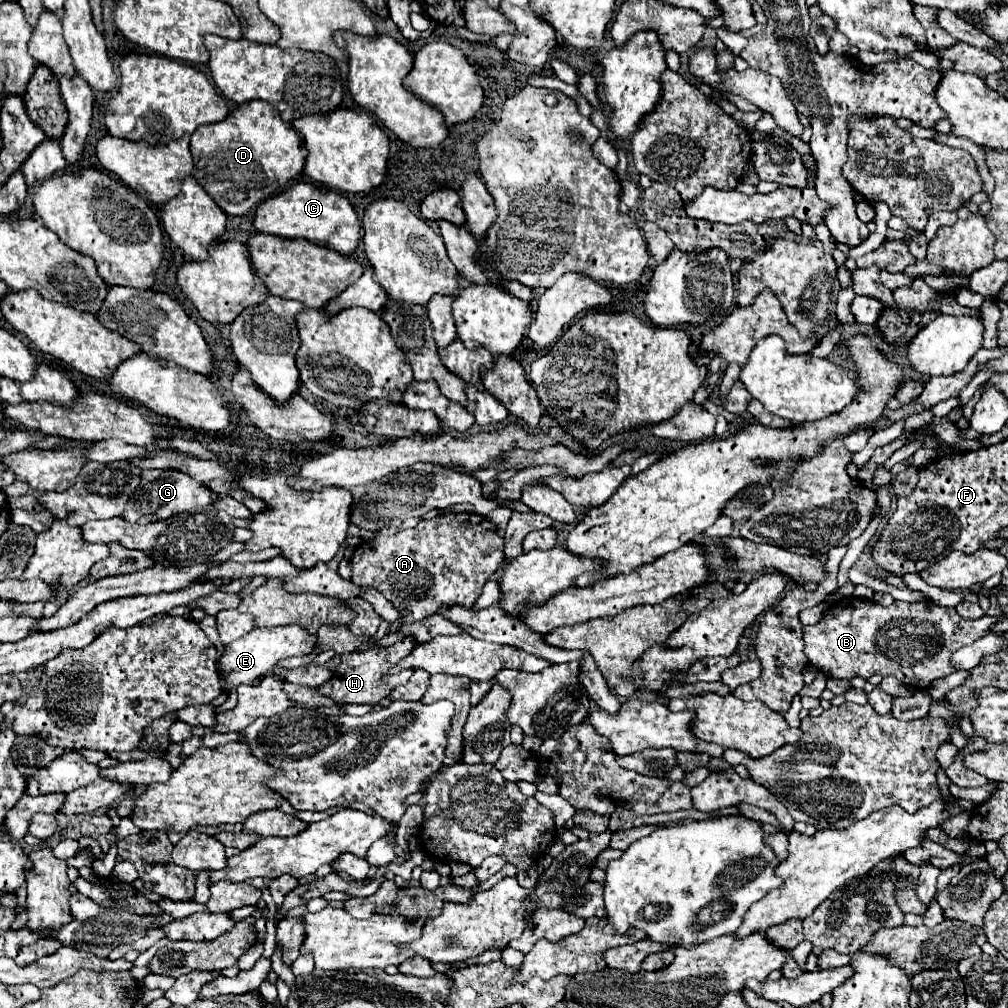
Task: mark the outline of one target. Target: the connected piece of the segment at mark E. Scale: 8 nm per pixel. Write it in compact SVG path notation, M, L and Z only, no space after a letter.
M279 626L279 628L253 628L243 638L227 644L223 648L223 654L219 658L221 668L221 688L225 694L231 694L237 690L243 682L259 682L265 674L269 674L279 660L289 656L307 656L315 648L315 636L307 634L301 626Z

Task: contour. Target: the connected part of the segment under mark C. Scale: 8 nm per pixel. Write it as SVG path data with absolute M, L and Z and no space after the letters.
M297 182L285 192L259 204L253 218L253 226L255 226L255 232L261 232L261 234L271 234L271 236L287 238L287 240L305 238L313 244L325 246L339 254L353 254L361 238L359 218L351 202L345 196L337 194L335 190L321 184L311 184L311 182Z

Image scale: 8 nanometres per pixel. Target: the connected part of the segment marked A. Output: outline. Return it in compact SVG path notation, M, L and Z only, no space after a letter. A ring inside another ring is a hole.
M441 514L431 520L421 520L415 528L401 530L393 536L375 536L369 542L363 542L355 548L351 558L353 582L363 586L373 586L379 590L397 610L399 620L391 622L389 632L397 632L403 624L423 620L437 614L443 606L467 606L479 598L483 584L493 576L499 564L505 560L503 538L497 534L495 524L489 518L479 514Z

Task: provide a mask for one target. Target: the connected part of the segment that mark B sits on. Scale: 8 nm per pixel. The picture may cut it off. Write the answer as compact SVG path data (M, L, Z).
M853 596L841 598L839 602L841 604L831 606L815 626L803 628L803 654L807 660L829 678L851 680L855 676L869 678L871 674L881 674L893 676L911 688L919 686L917 690L951 674L951 654L965 644L973 644L987 634L991 624L1001 620L1001 616L965 620L955 608L943 608L929 600L917 604L893 602L887 608Z

